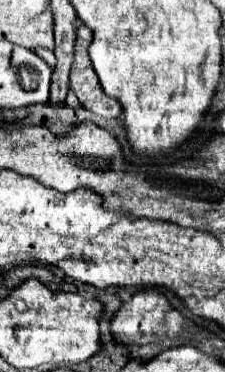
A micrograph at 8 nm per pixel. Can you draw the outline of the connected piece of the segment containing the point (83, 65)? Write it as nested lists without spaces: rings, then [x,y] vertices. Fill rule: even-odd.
[[[80,25],[78,37],[76,37],[72,73],[70,73],[70,89],[76,93],[82,107],[90,109],[100,117],[118,119],[122,115],[122,105],[116,99],[108,97],[100,87],[100,81],[88,57],[90,43],[92,43],[92,31],[86,25]]]

